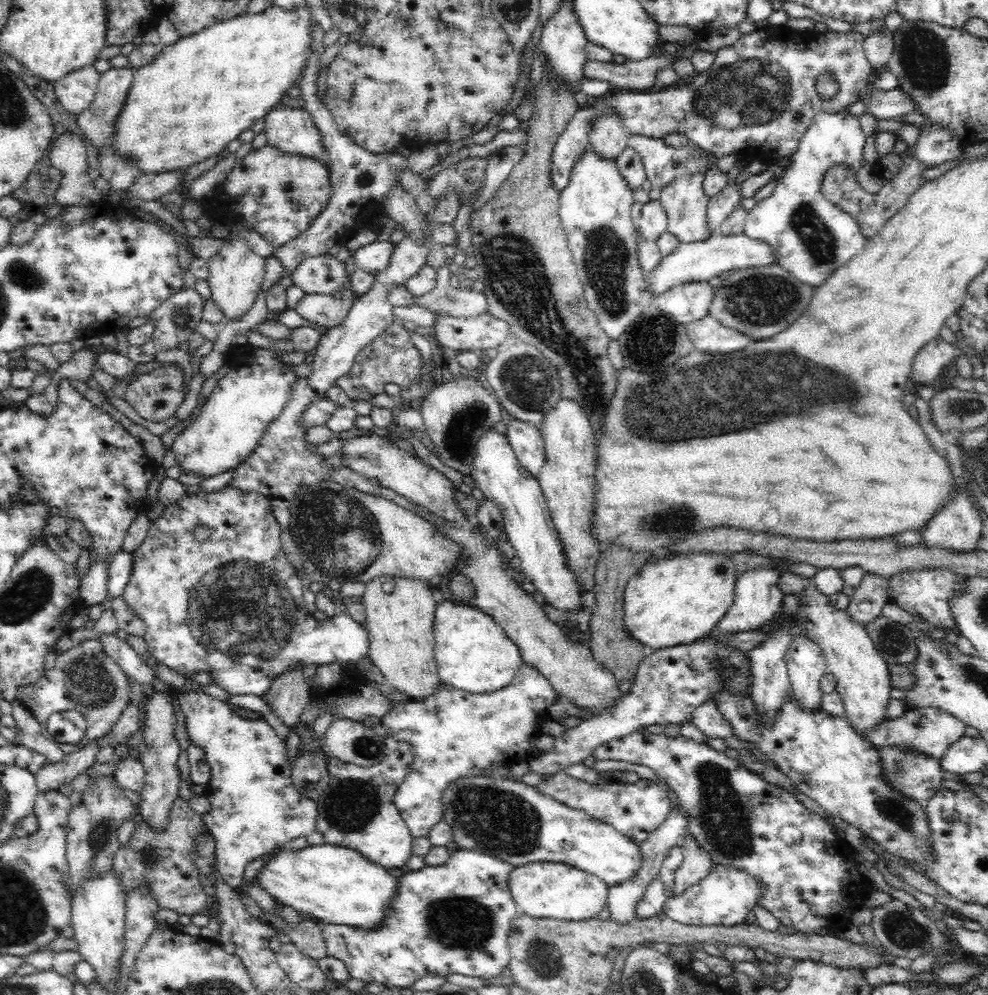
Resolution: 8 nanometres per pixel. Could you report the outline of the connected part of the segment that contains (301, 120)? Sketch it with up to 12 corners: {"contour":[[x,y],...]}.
{"contour":[[305,108],[265,114],[268,149],[328,168],[321,131]]}

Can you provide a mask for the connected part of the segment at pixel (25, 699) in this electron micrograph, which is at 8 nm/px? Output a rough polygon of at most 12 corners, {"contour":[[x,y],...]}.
{"contour":[[100,639],[81,640],[17,700],[48,716],[86,721],[65,754],[104,737],[131,700],[128,677]]}

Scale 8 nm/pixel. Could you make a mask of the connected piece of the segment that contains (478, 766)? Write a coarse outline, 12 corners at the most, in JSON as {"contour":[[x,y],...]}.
{"contour":[[523,663],[508,686],[444,685],[391,707],[413,748],[394,806],[412,838],[442,821],[442,790],[530,762],[554,704]]}

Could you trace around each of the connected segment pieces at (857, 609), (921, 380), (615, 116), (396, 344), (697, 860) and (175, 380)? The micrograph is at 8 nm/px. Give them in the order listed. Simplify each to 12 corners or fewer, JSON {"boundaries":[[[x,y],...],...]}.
{"boundaries":[[[864,575],[844,608],[865,625],[888,603],[887,579]],[[941,337],[914,357],[910,378],[933,385],[940,370],[965,354]],[[602,112],[589,129],[589,144],[604,158],[627,147],[619,113]],[[393,322],[358,351],[335,384],[351,401],[370,400],[390,382],[406,391],[422,354]],[[690,835],[680,847],[683,861],[675,872],[672,895],[699,884],[714,866]],[[182,369],[140,375],[123,399],[144,420],[160,423],[185,401]]]}

